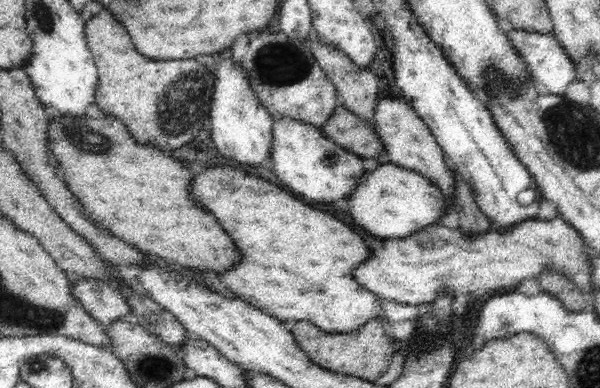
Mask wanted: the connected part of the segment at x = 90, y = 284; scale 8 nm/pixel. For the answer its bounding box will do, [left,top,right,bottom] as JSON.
[70,279,133,325]

